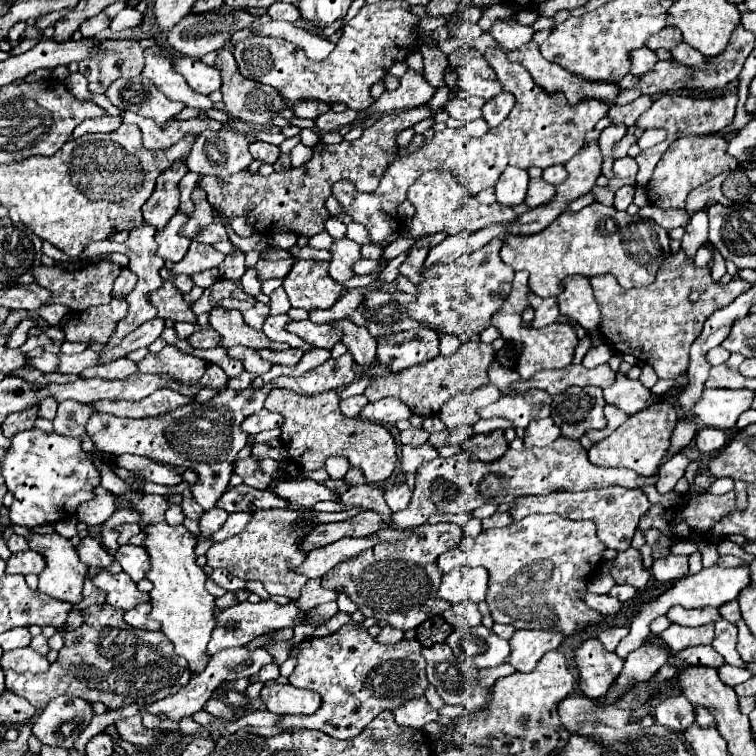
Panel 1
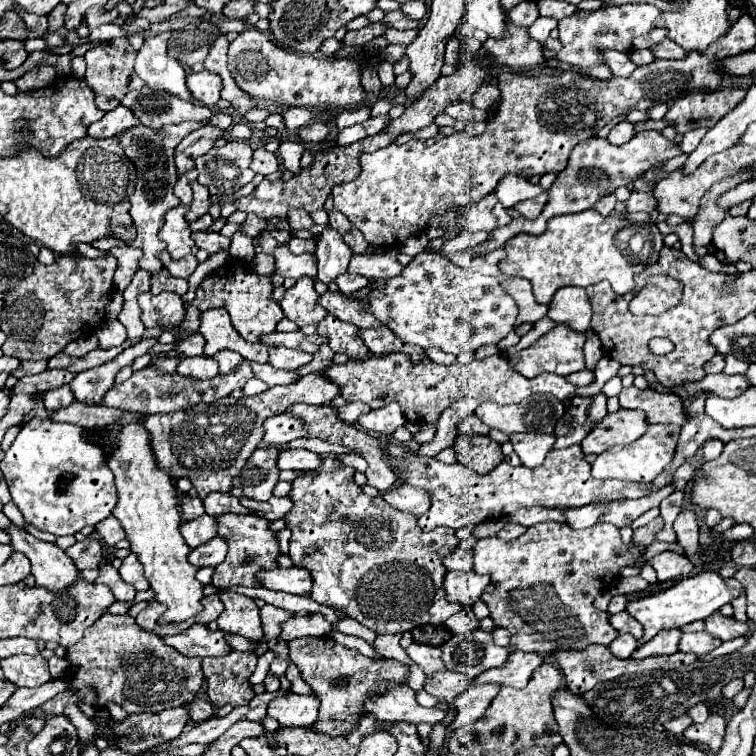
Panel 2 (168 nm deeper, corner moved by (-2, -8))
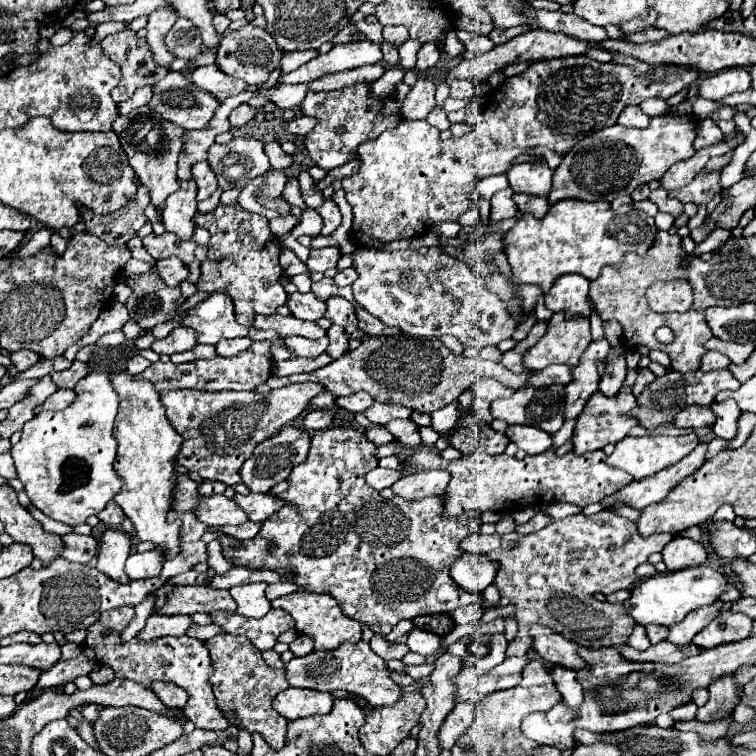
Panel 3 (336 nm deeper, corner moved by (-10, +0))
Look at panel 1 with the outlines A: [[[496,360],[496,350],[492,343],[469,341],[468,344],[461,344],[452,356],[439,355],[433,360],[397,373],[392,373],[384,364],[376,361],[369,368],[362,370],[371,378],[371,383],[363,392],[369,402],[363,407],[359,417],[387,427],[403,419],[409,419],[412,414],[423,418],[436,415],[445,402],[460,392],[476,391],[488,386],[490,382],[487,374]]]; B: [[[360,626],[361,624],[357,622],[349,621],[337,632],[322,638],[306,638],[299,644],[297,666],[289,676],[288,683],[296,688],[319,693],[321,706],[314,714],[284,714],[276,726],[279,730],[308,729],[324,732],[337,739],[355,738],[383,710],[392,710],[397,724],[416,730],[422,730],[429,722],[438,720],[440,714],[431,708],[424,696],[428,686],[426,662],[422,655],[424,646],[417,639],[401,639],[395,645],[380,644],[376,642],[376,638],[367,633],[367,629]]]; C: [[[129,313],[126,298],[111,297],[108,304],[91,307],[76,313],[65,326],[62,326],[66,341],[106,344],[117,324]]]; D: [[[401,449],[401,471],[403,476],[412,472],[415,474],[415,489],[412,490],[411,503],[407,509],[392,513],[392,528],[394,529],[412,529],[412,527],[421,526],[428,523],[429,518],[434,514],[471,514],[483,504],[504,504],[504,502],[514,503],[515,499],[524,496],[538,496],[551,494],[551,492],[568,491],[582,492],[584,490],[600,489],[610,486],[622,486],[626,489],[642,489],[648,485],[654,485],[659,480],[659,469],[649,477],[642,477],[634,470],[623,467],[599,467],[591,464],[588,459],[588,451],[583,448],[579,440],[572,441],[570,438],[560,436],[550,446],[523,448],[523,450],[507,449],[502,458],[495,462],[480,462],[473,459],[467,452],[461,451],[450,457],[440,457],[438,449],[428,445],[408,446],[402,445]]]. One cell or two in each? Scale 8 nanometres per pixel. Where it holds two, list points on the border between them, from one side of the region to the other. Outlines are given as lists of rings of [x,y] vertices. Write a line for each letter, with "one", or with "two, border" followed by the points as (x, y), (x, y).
A: two, border (369, 402), (393, 395), (412, 413)
B: two, border (423, 695), (411, 697), (392, 711)
C: one
D: two, border (439, 457), (425, 461), (413, 472)

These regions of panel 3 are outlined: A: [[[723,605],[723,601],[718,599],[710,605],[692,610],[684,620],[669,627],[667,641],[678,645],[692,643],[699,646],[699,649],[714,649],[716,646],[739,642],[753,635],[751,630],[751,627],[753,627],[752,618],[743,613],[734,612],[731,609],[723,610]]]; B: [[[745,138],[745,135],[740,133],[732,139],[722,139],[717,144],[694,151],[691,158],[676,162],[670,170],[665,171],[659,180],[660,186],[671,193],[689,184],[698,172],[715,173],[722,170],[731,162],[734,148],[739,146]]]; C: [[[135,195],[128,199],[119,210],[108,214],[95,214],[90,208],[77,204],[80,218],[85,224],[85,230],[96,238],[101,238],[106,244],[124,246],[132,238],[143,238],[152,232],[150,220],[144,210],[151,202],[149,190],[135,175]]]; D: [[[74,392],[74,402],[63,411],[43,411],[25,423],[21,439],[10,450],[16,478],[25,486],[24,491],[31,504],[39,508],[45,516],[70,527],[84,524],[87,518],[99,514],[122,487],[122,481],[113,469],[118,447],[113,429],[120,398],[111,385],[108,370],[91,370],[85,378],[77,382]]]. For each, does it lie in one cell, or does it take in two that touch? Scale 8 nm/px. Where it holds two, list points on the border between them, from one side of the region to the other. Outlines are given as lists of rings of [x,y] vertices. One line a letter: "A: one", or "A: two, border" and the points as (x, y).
A: two, border (722, 609), (691, 640), (692, 642)
B: two, border (731, 152), (712, 157), (704, 165), (704, 170)
C: one
D: one

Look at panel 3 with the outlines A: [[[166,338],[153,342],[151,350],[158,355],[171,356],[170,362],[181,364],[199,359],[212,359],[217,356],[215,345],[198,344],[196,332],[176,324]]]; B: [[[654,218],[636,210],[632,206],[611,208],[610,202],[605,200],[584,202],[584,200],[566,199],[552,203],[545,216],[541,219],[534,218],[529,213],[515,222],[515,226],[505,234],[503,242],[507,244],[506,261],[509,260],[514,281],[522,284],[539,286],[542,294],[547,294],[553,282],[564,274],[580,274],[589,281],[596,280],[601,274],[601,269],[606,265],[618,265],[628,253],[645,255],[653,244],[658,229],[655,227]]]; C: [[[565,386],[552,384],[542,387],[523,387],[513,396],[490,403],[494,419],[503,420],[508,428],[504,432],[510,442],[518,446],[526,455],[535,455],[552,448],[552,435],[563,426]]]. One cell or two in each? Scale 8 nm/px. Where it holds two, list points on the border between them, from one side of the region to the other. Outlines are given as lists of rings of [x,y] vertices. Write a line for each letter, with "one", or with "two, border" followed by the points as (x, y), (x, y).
A: two, border (197, 344), (195, 343), (189, 349), (174, 353), (171, 356)
B: one
C: two, border (508, 425), (534, 425), (552, 434)

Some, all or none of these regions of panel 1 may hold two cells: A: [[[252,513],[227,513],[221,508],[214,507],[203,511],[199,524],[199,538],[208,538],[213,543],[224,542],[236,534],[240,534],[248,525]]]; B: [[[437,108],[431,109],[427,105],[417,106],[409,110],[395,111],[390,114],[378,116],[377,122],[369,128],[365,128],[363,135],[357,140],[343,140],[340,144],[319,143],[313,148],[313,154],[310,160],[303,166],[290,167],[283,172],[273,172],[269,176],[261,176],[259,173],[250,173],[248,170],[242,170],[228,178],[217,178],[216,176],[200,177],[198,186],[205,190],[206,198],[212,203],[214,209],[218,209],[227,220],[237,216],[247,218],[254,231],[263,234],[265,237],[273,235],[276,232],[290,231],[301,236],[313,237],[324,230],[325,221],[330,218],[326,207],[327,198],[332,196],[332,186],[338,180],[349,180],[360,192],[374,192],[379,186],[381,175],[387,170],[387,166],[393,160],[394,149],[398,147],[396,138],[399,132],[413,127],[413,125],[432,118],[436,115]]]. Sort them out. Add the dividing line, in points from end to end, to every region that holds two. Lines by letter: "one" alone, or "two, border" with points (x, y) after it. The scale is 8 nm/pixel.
A: two, border (229, 513), (220, 527), (207, 537)
B: one

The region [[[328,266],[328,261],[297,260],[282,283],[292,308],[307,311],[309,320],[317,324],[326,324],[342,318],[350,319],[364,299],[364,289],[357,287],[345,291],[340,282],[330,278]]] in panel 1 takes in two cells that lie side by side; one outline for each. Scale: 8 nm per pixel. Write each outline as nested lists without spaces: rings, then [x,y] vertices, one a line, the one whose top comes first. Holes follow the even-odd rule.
[[[303,259],[293,264],[282,283],[292,308],[326,310],[339,300],[345,289],[330,278],[328,266],[328,261]]]
[[[355,288],[349,289],[342,293],[339,300],[331,308],[326,310],[317,309],[312,312],[308,312],[309,320],[317,324],[326,324],[333,320],[342,318],[350,319],[351,314],[354,314],[364,299],[364,289]]]

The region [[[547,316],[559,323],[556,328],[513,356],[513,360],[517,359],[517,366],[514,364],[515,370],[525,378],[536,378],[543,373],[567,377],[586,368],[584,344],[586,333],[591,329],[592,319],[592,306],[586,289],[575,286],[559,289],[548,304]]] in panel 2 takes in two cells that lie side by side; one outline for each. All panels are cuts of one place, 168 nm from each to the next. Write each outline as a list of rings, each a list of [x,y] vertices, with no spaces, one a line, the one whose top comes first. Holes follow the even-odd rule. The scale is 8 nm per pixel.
[[[575,286],[559,289],[548,304],[547,316],[568,324],[576,332],[587,333],[591,329],[592,306],[586,289]]]
[[[559,323],[556,328],[541,336],[529,348],[525,348],[514,355],[513,360],[517,359],[517,366],[514,364],[514,368],[521,376],[529,379],[536,378],[543,373],[553,373],[556,376],[564,377],[570,376],[586,368],[584,356],[585,342],[586,333],[576,332],[568,324]]]

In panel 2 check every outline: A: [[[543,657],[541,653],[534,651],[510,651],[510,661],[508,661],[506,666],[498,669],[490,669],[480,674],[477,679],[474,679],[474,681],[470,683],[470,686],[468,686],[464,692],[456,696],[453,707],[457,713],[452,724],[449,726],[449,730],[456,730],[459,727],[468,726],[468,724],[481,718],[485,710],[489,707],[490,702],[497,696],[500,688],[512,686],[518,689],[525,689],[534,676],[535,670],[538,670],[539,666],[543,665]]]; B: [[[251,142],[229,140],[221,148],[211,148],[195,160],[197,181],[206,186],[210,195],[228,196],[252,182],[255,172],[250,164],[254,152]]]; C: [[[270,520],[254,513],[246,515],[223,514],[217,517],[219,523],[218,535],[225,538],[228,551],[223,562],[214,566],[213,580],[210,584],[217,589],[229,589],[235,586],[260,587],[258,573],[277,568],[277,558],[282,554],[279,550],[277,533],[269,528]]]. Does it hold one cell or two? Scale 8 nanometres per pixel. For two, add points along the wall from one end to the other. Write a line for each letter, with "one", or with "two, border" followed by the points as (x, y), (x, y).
A: two, border (473, 682), (495, 682), (501, 687)
B: one
C: one

